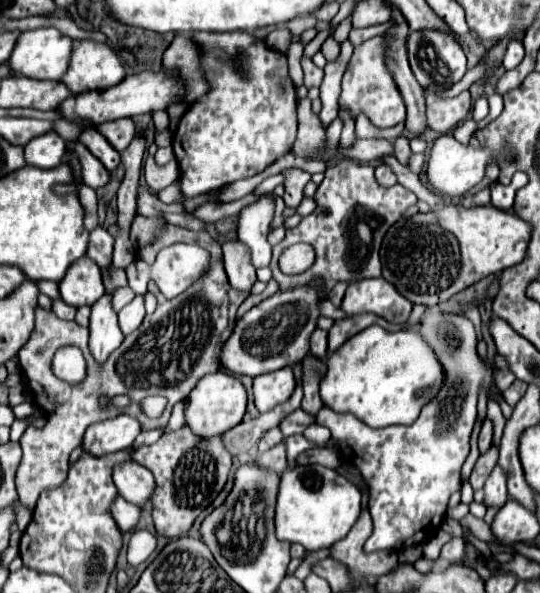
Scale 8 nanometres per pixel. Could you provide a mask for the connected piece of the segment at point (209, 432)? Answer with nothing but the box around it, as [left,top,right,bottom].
[186,372,248,438]

